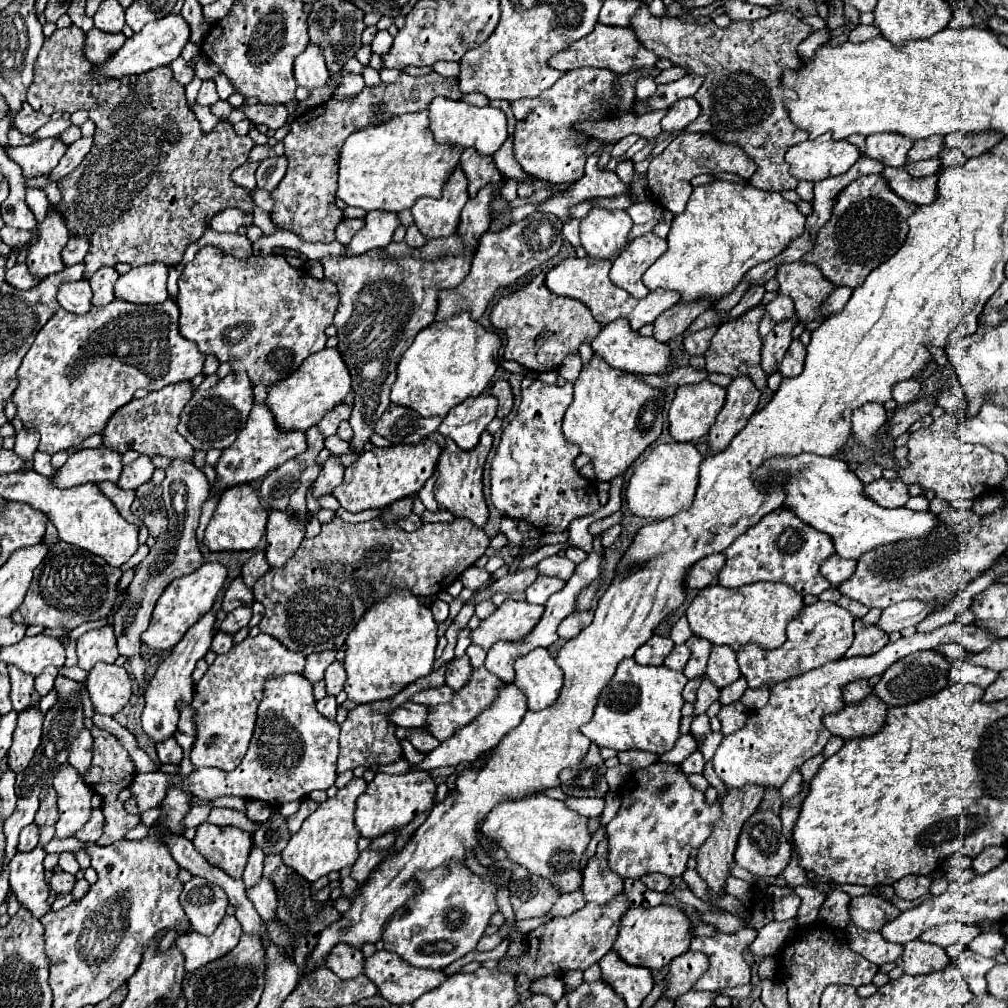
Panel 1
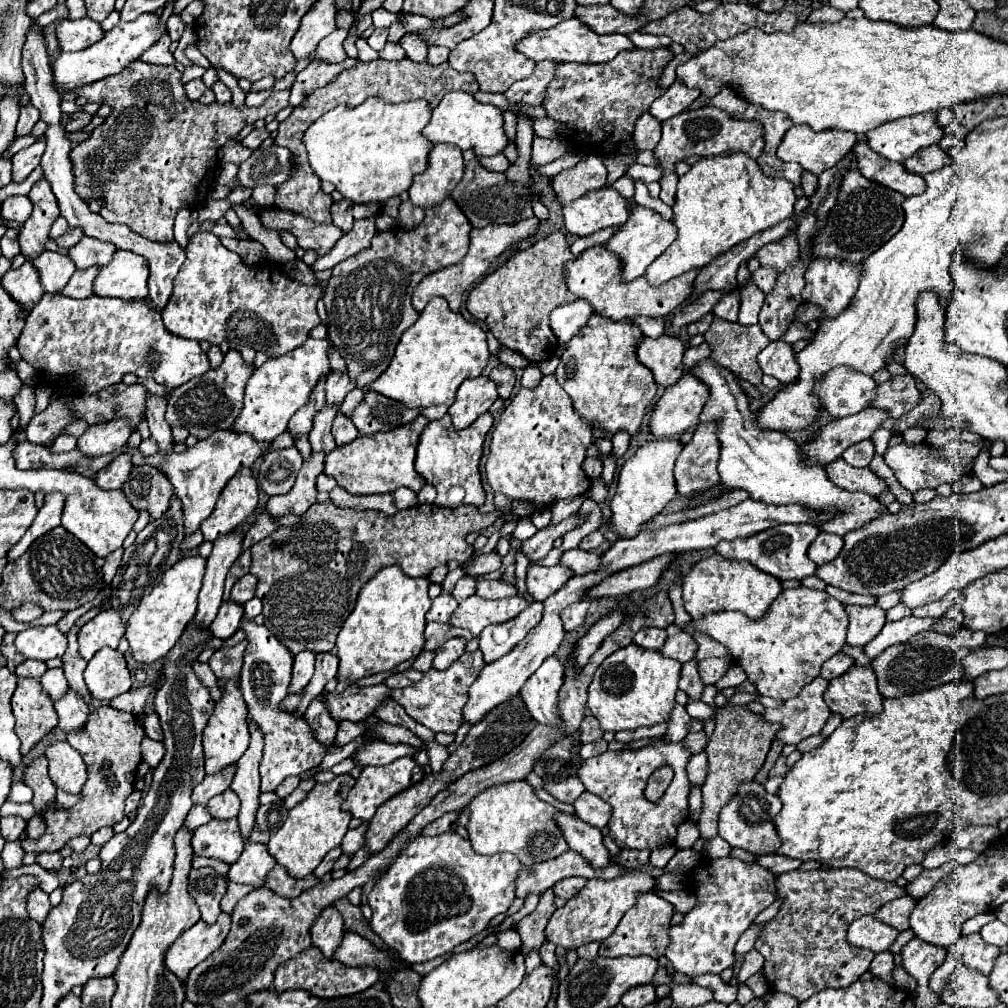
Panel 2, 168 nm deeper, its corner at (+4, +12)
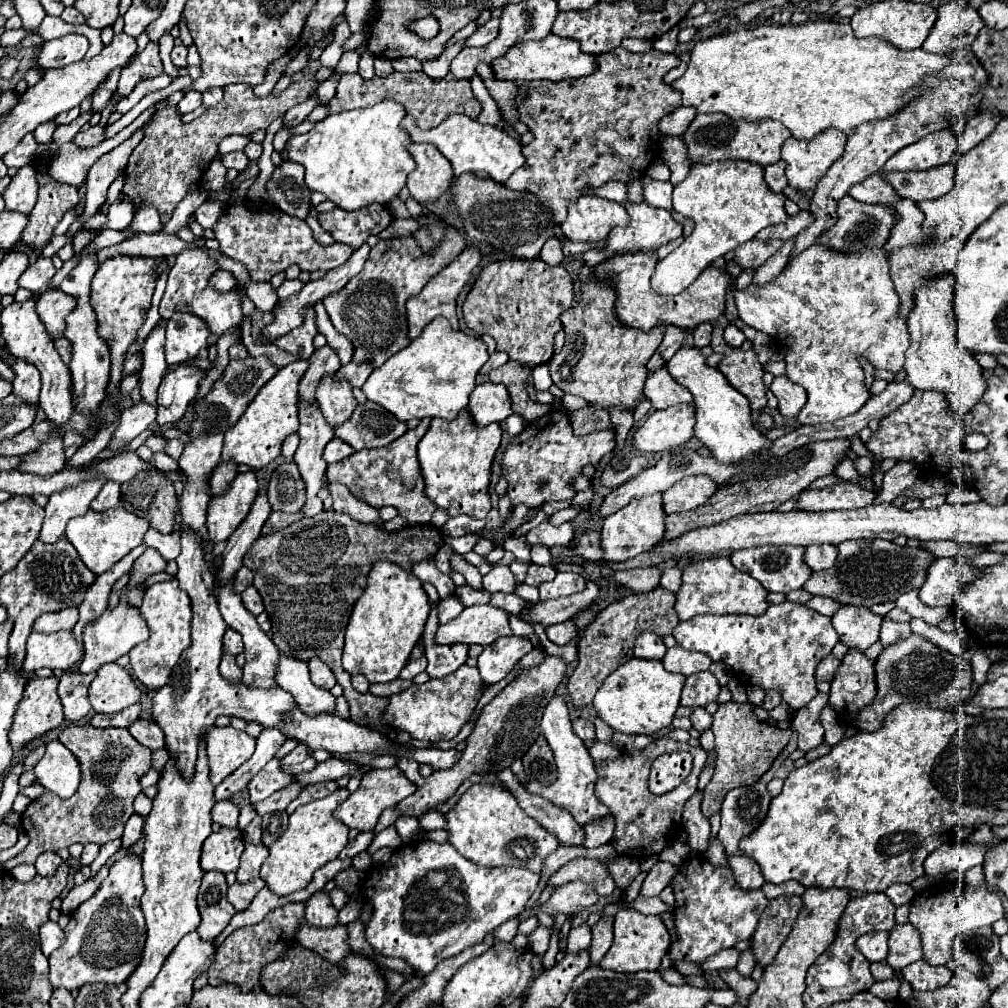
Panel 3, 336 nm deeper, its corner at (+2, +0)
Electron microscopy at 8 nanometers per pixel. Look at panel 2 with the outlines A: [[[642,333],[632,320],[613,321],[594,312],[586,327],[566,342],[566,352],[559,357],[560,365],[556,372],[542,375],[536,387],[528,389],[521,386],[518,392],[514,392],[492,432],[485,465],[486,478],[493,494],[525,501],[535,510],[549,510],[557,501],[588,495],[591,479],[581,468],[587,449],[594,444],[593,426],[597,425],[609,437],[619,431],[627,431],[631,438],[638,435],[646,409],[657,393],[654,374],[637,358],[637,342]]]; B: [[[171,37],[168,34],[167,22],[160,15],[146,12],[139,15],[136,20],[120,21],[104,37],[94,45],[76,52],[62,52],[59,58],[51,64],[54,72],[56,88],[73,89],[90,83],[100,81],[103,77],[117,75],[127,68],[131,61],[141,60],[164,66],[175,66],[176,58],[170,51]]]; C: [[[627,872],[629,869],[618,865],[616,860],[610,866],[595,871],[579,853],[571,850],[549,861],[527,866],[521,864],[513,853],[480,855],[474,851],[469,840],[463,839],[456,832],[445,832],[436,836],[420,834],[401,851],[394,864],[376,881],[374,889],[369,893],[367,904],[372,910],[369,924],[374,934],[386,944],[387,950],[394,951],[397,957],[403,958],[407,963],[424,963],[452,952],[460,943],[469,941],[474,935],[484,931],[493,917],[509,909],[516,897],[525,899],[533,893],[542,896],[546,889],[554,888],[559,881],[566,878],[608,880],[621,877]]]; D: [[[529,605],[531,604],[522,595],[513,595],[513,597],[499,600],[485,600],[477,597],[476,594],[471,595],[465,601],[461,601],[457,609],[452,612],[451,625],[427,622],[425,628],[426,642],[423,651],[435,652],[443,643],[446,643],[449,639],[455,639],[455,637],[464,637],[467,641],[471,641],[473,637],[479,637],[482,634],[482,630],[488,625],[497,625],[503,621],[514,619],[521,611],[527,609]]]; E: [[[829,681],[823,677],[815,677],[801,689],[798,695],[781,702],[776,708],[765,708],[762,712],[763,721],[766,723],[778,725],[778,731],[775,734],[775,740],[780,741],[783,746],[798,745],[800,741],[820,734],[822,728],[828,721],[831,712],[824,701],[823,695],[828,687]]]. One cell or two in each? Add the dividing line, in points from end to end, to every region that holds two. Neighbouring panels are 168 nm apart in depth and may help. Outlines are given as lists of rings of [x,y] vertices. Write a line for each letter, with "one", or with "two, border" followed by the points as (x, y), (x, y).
A: two, border (554, 374), (556, 382), (569, 397), (573, 410), (593, 425)
B: two, border (167, 34), (164, 34), (148, 48), (139, 57), (140, 59)
C: two, border (521, 864), (514, 882), (514, 894), (516, 896)
D: two, border (451, 624), (467, 629), (474, 636)
E: one

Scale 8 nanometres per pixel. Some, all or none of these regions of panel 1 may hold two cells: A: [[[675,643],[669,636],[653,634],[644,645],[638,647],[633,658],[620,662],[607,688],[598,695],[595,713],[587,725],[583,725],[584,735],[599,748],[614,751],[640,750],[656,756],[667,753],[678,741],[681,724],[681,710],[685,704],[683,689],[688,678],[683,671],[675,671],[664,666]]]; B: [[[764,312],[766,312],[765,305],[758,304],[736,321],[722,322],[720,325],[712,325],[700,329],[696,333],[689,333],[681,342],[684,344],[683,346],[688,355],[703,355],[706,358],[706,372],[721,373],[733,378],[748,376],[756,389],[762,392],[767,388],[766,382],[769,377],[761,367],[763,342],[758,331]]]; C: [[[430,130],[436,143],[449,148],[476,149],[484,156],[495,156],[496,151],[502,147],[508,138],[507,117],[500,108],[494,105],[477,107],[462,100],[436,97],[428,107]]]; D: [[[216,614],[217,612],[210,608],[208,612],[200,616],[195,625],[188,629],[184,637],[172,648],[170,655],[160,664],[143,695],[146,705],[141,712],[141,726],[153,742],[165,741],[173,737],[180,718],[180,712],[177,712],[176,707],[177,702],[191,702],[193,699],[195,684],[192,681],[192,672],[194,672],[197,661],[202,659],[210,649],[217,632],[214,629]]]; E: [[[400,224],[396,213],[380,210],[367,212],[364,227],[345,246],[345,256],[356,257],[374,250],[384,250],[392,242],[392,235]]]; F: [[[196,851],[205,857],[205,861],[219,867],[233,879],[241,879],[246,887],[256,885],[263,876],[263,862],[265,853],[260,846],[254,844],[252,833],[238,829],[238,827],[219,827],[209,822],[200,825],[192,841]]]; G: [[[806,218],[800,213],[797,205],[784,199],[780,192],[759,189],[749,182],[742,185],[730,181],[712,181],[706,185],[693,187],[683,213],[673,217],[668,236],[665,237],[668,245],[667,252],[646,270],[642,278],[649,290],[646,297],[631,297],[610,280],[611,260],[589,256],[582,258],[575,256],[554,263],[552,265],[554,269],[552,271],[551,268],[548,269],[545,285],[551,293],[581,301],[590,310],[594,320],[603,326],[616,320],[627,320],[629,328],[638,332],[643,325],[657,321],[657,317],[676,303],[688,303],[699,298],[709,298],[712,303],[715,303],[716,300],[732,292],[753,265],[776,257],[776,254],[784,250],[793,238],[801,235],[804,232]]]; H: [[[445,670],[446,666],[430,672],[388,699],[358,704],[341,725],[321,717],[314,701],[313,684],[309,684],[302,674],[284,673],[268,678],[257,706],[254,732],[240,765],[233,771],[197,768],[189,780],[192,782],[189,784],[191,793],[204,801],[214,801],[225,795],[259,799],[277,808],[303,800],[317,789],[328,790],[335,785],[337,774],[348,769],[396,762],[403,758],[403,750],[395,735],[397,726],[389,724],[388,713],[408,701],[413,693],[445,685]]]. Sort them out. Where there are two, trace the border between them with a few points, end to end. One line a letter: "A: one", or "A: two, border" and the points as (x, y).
A: two, border (633, 657), (639, 664), (663, 664)
B: two, border (719, 325), (710, 340), (703, 355)
C: one
D: one
E: one
F: two, border (253, 842), (241, 874), (242, 879)
G: two, border (649, 291), (655, 287), (673, 290), (679, 294), (681, 301)
H: two, border (340, 725), (336, 760), (337, 773)

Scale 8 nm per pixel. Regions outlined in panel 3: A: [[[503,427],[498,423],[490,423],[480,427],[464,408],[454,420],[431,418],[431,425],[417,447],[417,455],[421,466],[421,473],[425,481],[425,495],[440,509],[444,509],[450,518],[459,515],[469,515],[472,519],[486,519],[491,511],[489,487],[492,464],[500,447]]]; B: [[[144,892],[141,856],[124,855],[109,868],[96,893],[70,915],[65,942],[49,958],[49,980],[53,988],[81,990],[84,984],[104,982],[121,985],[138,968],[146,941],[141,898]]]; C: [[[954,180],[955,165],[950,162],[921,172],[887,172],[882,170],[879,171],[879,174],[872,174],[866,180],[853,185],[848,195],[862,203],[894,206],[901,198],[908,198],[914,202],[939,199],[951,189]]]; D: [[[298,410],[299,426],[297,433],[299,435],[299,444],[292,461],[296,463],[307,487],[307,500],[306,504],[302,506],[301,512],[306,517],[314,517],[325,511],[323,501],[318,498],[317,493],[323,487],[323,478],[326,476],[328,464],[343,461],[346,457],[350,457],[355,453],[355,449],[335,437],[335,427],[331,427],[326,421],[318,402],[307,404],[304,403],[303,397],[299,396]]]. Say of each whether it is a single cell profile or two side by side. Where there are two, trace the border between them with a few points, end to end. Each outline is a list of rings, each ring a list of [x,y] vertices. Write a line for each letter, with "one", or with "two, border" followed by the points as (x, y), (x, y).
A: one
B: one
C: two, border (879, 173), (890, 186), (900, 198)
D: two, border (334, 435), (325, 445), (322, 452), (322, 458), (327, 464)

